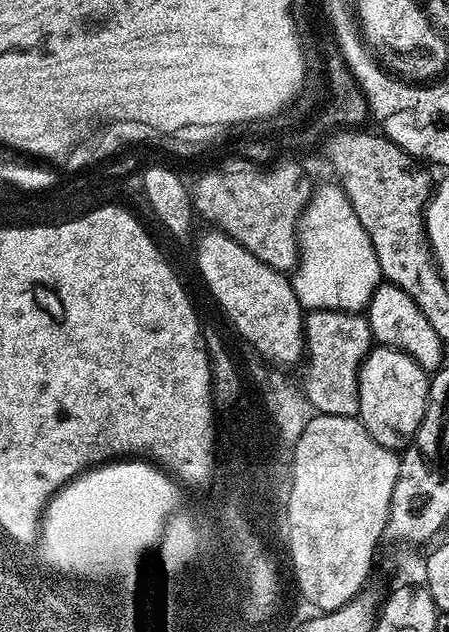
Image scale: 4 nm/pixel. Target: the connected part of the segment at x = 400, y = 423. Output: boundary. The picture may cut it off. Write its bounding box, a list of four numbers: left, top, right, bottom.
[360,346,429,449]

